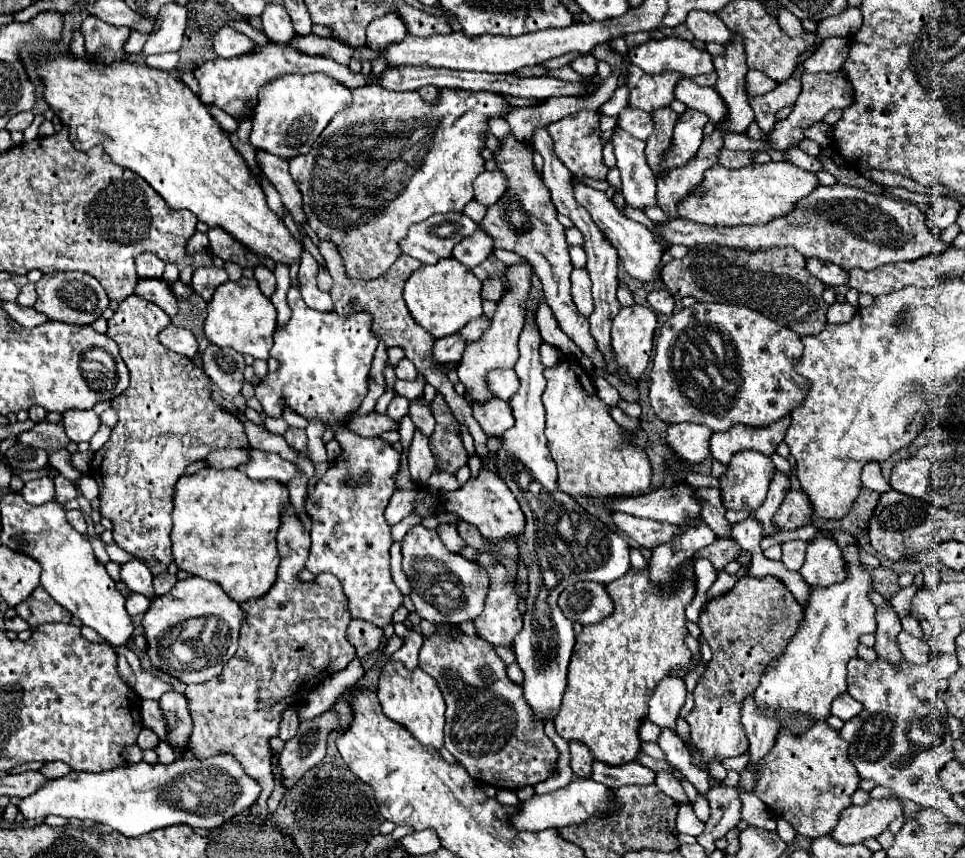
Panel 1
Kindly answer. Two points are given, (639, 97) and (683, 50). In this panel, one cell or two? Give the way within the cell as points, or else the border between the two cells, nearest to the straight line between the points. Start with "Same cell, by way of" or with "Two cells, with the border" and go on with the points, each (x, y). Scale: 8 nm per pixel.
Two cells, with the border (631, 64), (637, 65), (640, 69), (642, 69), (642, 71), (645, 71), (650, 75), (662, 74), (667, 72), (676, 72), (681, 74), (681, 76)

